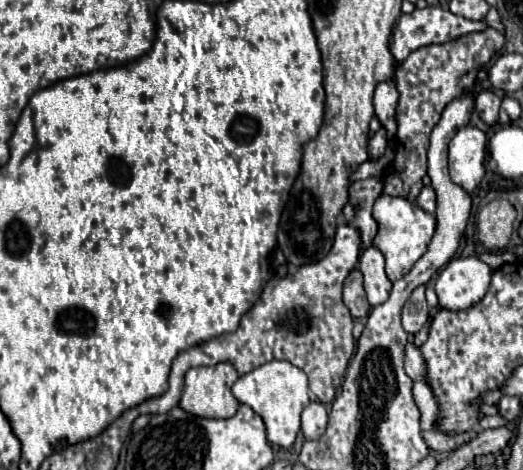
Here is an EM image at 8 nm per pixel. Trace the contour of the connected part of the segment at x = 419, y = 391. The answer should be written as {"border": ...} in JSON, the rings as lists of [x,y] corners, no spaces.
{"border":[[[415,382],[413,396],[421,410],[421,428],[433,430],[437,426],[437,418],[439,418],[439,404],[437,404],[437,398],[435,398],[431,386],[427,386],[425,382]]]}

